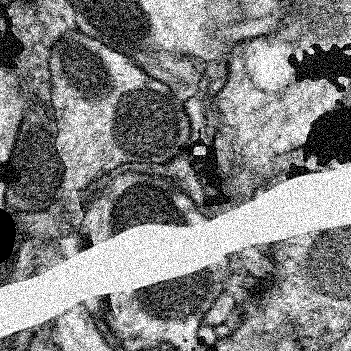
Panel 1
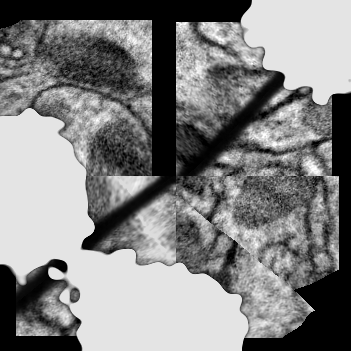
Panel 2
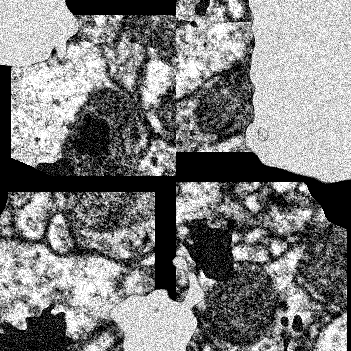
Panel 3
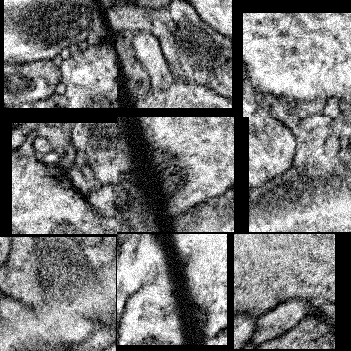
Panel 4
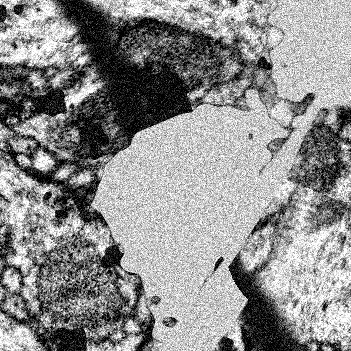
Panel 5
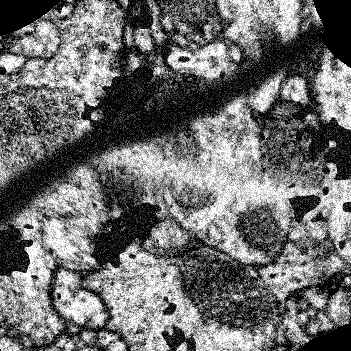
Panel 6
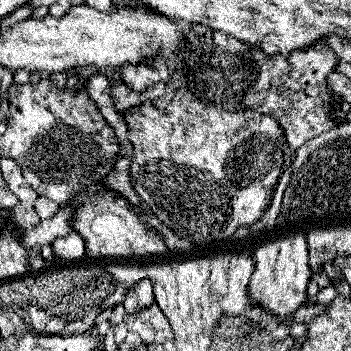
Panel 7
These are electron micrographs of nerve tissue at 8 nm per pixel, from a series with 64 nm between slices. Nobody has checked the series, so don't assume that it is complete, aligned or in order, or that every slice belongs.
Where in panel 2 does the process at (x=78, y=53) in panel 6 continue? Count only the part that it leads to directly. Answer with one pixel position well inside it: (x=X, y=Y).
(x=269, y=184)

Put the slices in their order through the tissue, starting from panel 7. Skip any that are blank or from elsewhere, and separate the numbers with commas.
7, 3, 1, 5, 6, 2, 4

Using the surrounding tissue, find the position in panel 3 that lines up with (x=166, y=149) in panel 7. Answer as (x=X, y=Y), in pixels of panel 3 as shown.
(x=184, y=8)

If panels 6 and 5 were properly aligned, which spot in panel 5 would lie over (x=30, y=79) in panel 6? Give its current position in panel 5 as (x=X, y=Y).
(x=35, y=264)

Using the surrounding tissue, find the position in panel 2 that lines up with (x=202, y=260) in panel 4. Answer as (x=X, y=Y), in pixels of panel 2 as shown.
(x=196, y=103)

